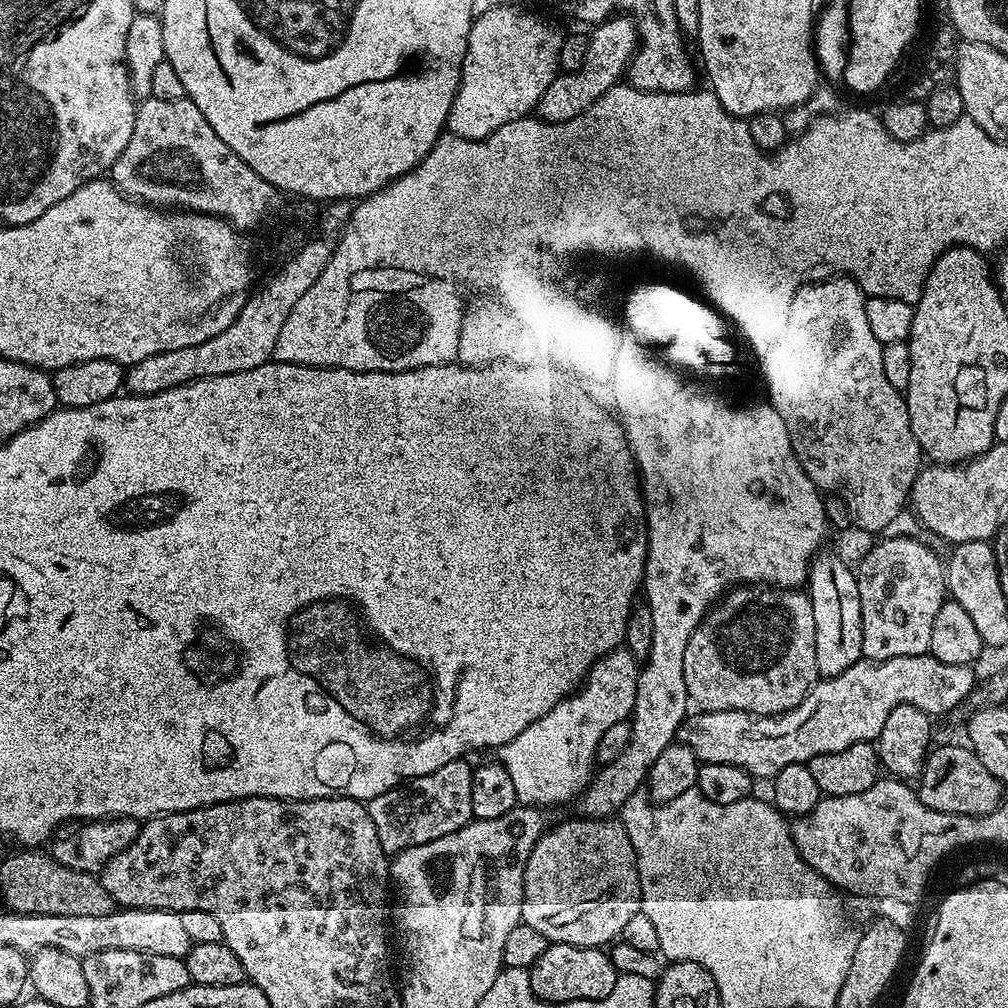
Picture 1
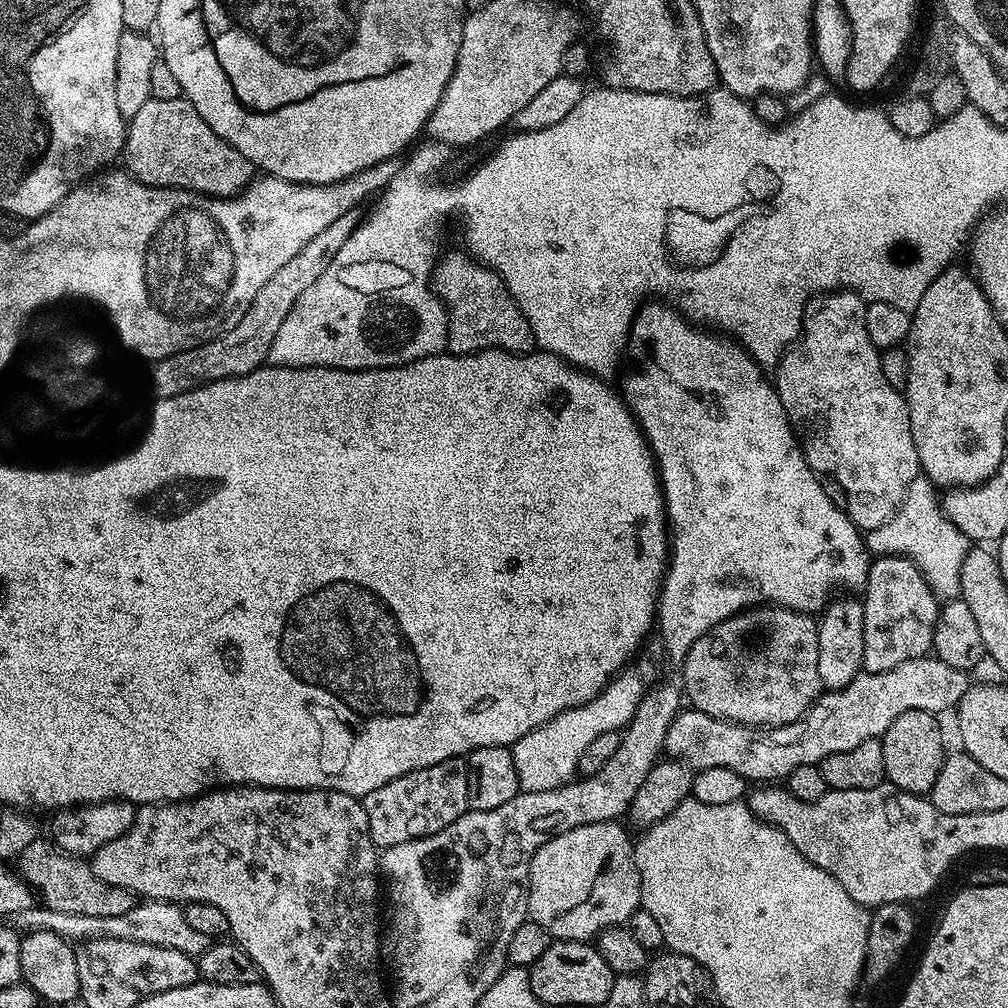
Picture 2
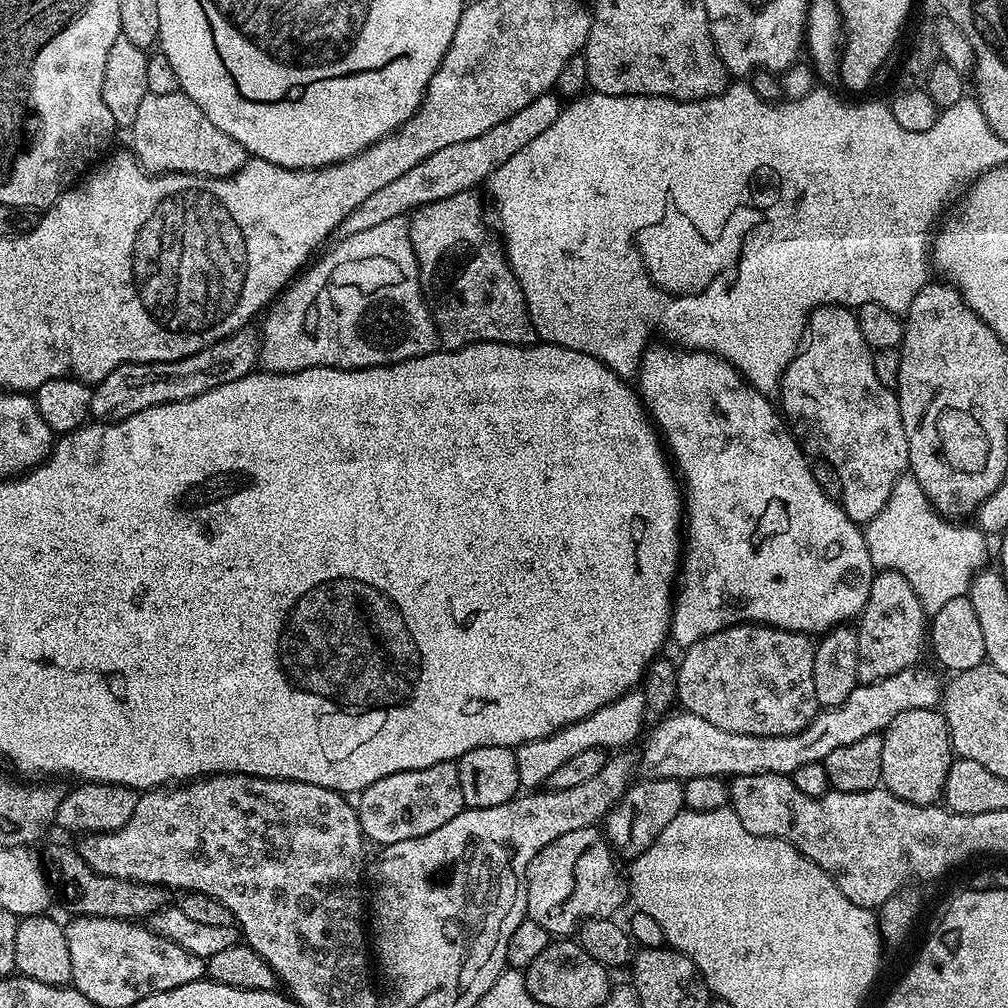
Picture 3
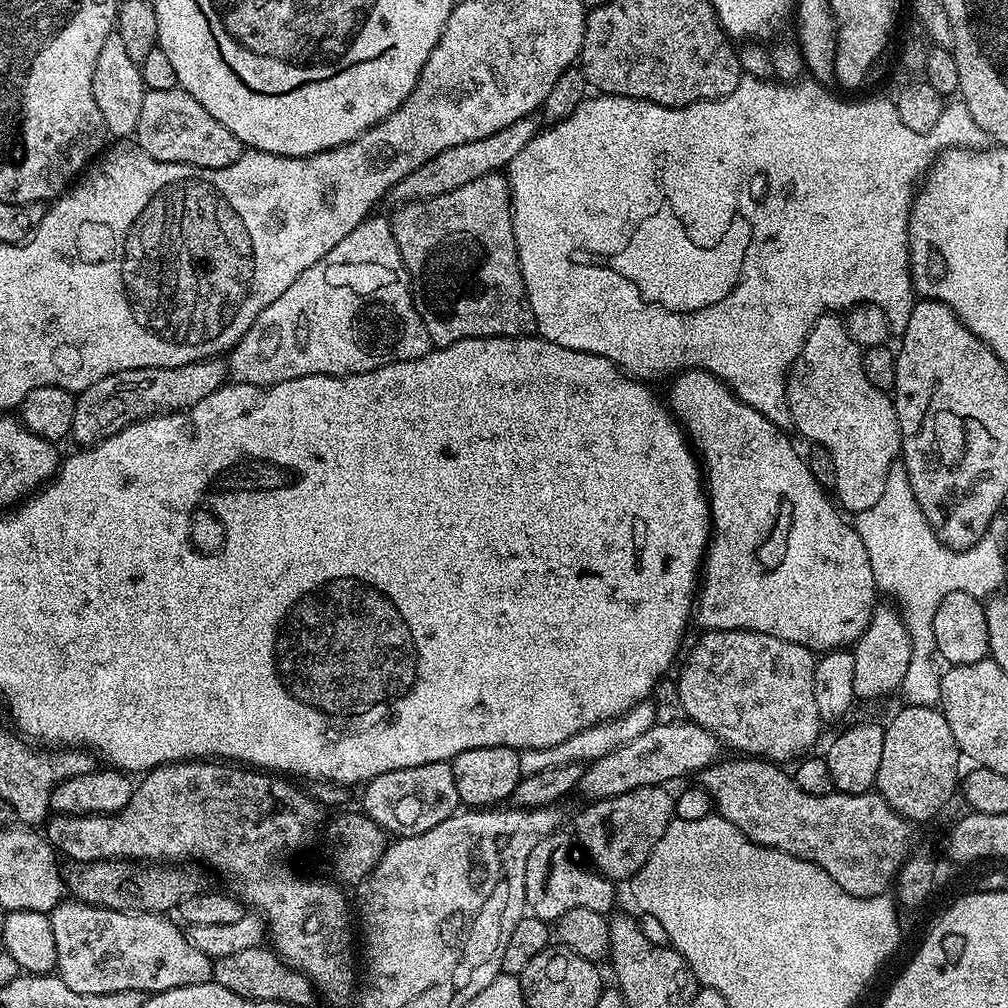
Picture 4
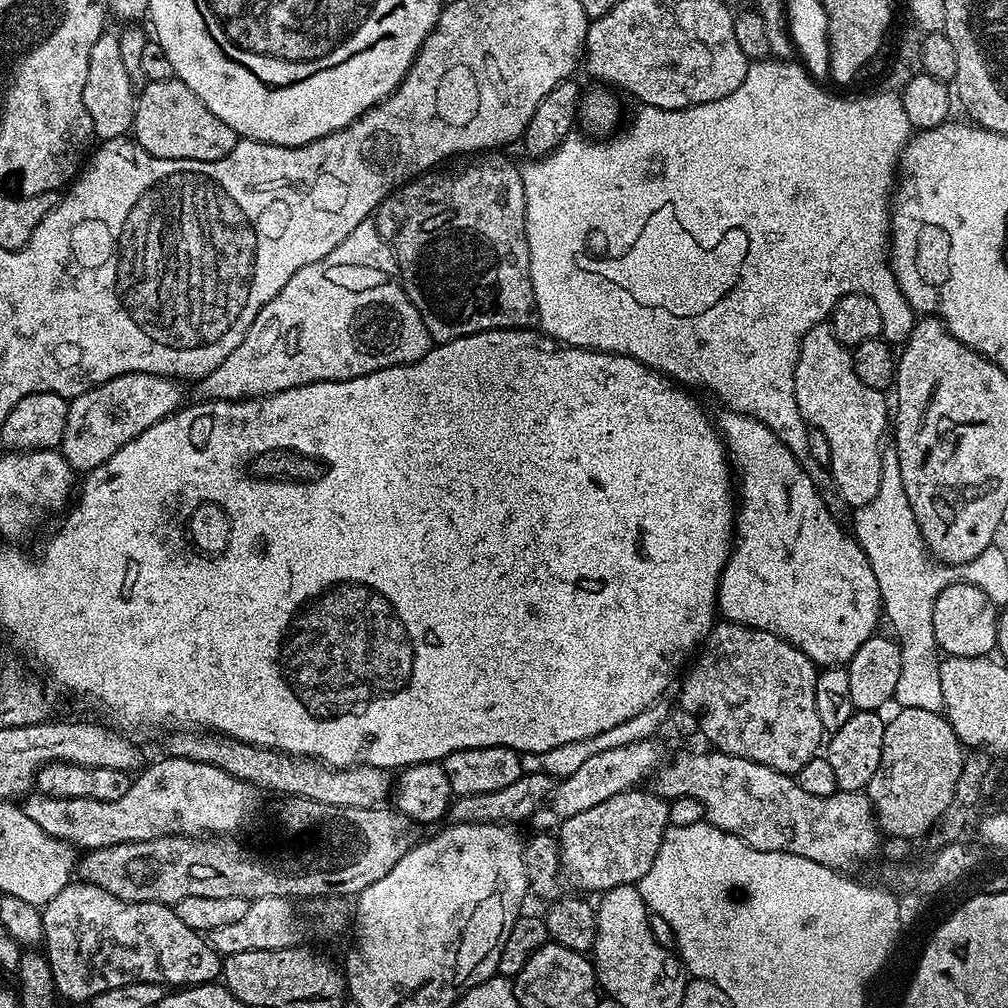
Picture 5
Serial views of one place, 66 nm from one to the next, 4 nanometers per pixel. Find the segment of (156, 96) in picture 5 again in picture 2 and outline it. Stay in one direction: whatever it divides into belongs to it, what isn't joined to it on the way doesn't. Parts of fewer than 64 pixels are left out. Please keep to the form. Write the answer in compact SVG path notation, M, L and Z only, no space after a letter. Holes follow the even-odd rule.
M183 98L170 102L148 100L138 114L130 117L126 124L122 160L128 163L126 168L131 175L152 188L188 188L191 192L203 192L213 198L231 198L243 192L254 179L252 163L234 150L227 140L214 134L214 130L206 126L206 118L202 118L192 103Z

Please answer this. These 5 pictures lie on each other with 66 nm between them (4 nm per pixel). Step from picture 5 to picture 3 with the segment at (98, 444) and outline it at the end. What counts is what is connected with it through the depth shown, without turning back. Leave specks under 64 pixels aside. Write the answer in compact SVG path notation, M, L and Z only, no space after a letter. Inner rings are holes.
M252 326L241 328L226 339L214 342L214 346L206 346L206 350L198 350L198 354L186 358L118 366L92 388L91 415L100 422L125 420L159 404L198 398L198 394L206 394L206 390L214 390L214 386L226 386L226 382L241 380L257 367L260 359L261 333L254 329Z

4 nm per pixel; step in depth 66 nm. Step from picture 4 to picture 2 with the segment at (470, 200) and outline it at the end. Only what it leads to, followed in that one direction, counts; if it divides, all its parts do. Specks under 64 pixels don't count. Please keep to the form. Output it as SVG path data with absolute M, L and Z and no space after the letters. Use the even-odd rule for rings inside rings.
M452 252L449 256L441 255L432 269L432 287L448 313L447 351L454 356L469 356L475 352L485 352L488 348L503 348L505 352L521 354L533 351L536 348L536 339L532 327L529 326L522 309L516 305L515 298L508 293L504 279L488 265L461 252Z

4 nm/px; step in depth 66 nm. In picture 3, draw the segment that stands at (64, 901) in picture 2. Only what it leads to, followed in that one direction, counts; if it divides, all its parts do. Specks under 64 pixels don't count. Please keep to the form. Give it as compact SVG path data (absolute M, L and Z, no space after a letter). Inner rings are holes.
M64 844L50 845L48 860L46 856L46 868L58 892L58 887L60 887L65 902L70 907L76 908L72 910L82 916L97 916L98 918L114 918L115 920L136 922L141 918L151 917L152 913L160 911L169 903L169 893L156 884L139 884L133 880L110 878L92 872L82 863L80 853L75 847L67 848Z

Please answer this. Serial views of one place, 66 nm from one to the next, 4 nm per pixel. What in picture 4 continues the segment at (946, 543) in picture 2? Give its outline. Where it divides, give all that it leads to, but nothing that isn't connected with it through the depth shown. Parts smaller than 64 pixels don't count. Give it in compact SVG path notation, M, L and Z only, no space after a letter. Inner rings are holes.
M902 462L890 466L890 474L886 474L886 486L878 502L874 502L870 510L855 513L854 527L858 538L862 538L862 546L866 546L866 558L870 558L870 570L874 570L877 589L881 593L892 592L891 599L898 605L910 634L910 666L906 666L902 685L905 701L908 704L935 705L940 698L942 661L934 642L934 614L938 614L938 606L942 606L942 598L946 598L946 594L972 592L975 596L987 598L999 593L1004 584L1004 552L992 534L983 536L973 548L951 548L941 542L930 522L926 522L926 514L922 514L918 498L914 498L914 486L910 486L910 474Z

